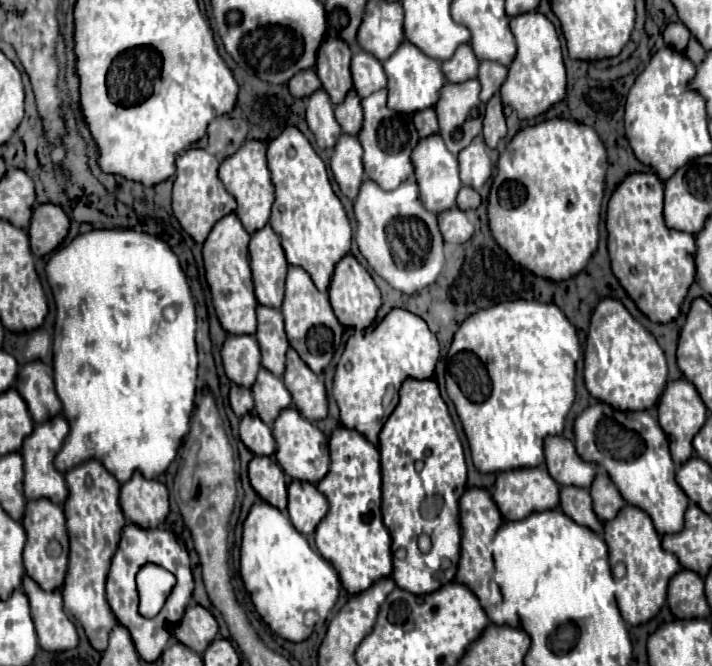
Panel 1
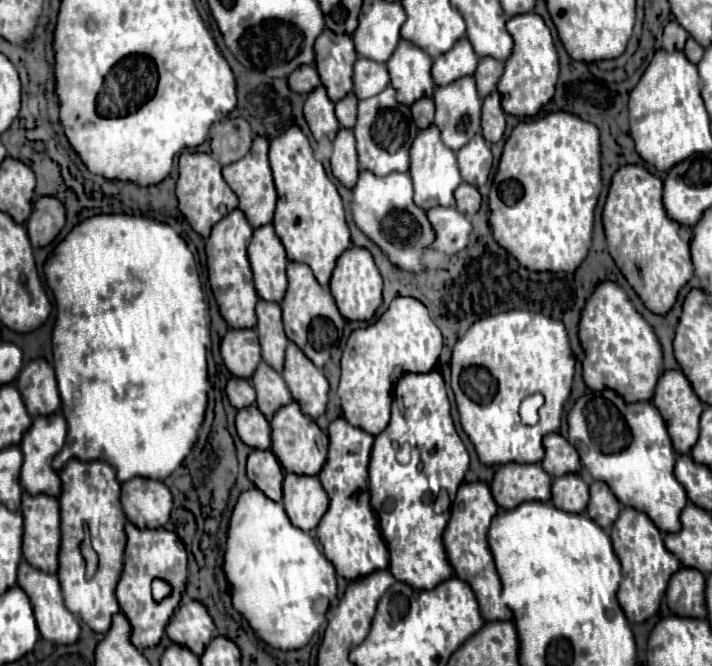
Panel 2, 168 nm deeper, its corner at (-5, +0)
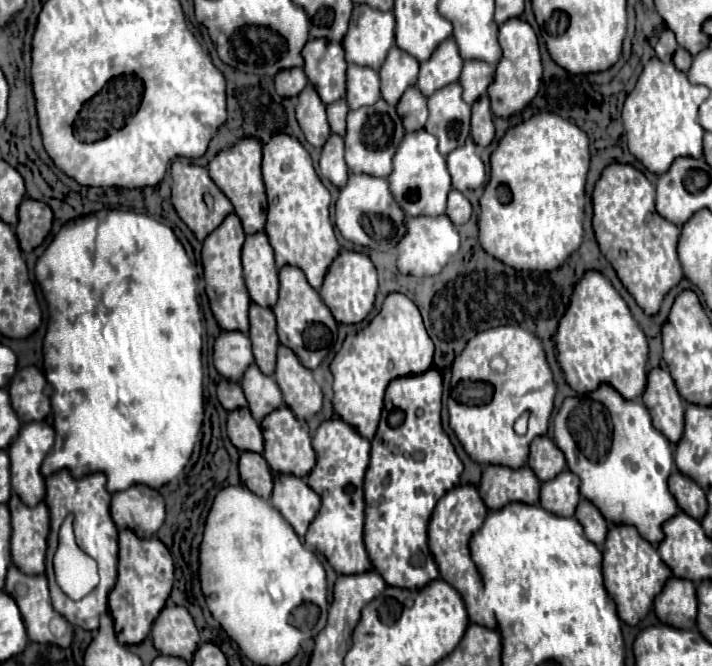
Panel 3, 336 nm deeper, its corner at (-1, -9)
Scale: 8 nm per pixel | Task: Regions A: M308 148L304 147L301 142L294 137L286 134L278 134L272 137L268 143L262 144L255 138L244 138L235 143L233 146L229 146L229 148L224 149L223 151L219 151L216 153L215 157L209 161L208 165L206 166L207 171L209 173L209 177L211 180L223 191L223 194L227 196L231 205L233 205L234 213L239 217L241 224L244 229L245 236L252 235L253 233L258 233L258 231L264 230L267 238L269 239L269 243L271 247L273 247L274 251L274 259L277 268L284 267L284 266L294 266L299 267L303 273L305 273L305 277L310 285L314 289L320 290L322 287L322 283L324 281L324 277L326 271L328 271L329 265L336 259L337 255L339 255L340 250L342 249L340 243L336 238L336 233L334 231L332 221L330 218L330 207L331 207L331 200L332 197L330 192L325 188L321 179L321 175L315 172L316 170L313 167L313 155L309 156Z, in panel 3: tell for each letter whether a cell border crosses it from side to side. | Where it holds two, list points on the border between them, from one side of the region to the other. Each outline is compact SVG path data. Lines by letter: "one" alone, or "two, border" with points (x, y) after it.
A: two, border (262, 144), (260, 169), (267, 197), (264, 229)

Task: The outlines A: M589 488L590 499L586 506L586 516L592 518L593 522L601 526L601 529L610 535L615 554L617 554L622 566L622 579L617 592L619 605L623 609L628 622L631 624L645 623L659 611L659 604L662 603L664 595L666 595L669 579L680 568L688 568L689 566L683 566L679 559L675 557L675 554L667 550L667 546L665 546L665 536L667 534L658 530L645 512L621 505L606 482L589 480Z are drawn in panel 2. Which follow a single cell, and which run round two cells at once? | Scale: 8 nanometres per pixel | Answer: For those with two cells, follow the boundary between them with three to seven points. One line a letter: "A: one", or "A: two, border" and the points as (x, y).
A: two, border (623, 506), (610, 527), (609, 533)

